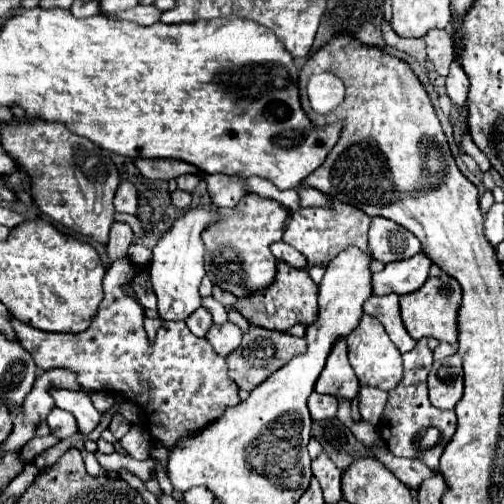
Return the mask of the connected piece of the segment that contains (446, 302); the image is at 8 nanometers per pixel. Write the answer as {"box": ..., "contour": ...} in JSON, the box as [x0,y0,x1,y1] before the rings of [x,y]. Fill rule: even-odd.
{"box":[400,275,462,345],"contour":[[[440,275],[438,279],[430,277],[418,291],[400,297],[400,313],[402,313],[406,331],[416,341],[420,341],[424,337],[434,337],[438,341],[456,345],[456,341],[458,341],[456,315],[458,315],[460,301],[462,301],[462,291],[460,291],[460,285],[452,277],[448,277],[448,275]]]}

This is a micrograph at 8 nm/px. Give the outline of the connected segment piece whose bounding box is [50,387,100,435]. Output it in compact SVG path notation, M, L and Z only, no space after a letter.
M54 387L50 391L52 391L52 397L56 401L56 407L70 411L76 417L80 433L88 435L88 433L94 431L94 427L100 421L100 413L92 405L88 393L80 393L80 391L74 393L74 391L68 391L68 389L58 389L58 387Z

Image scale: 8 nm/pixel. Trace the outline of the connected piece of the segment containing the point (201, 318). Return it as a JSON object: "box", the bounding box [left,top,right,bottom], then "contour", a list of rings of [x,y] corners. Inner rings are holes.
{"box":[186,307,212,337],"contour":[[[200,307],[198,311],[194,311],[194,315],[190,315],[190,319],[186,319],[186,325],[196,337],[204,337],[212,325],[212,317],[204,307]]]}

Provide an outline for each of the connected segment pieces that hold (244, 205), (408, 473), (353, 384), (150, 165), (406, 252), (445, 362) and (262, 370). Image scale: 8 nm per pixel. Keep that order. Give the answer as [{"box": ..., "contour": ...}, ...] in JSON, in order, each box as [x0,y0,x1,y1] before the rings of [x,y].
[{"box":[202,193,290,297],"contour":[[[246,193],[230,211],[220,211],[220,221],[206,227],[202,241],[206,245],[206,275],[212,283],[230,291],[236,297],[246,297],[256,289],[264,289],[274,281],[276,259],[270,243],[280,241],[290,219],[290,211],[278,201],[262,199],[256,193]]]},{"box":[372,447,436,491],"contour":[[[376,447],[372,451],[374,451],[376,459],[380,459],[404,485],[408,485],[414,491],[418,491],[418,487],[422,487],[422,483],[426,479],[430,479],[430,475],[436,475],[436,471],[426,467],[426,463],[422,463],[420,459],[400,459],[380,447]]]},{"box":[316,339,360,401],"contour":[[[340,339],[334,345],[324,371],[320,373],[320,377],[316,381],[316,391],[332,395],[336,399],[352,401],[358,395],[360,383],[348,363],[348,347],[344,341],[346,339]]]},{"box":[134,159,200,179],"contour":[[[136,159],[134,165],[148,179],[176,179],[184,173],[198,173],[200,169],[176,159]]]},{"box":[370,217,420,263],"contour":[[[374,217],[370,225],[370,251],[374,259],[382,263],[392,263],[416,255],[420,251],[420,243],[398,223]]]},{"box":[428,353,464,409],"contour":[[[454,353],[446,359],[434,361],[428,375],[430,401],[438,409],[454,409],[464,393],[464,371],[462,359]]]},{"box":[226,325,306,391],"contour":[[[250,325],[248,333],[244,333],[242,343],[236,347],[236,351],[232,351],[226,359],[228,359],[228,367],[230,367],[230,379],[246,391],[252,391],[254,387],[258,387],[264,379],[268,379],[274,371],[278,371],[280,367],[284,367],[292,357],[300,355],[306,351],[306,341],[302,337],[292,337],[288,333],[280,333],[280,331],[268,331],[262,327],[254,327]]]}]

